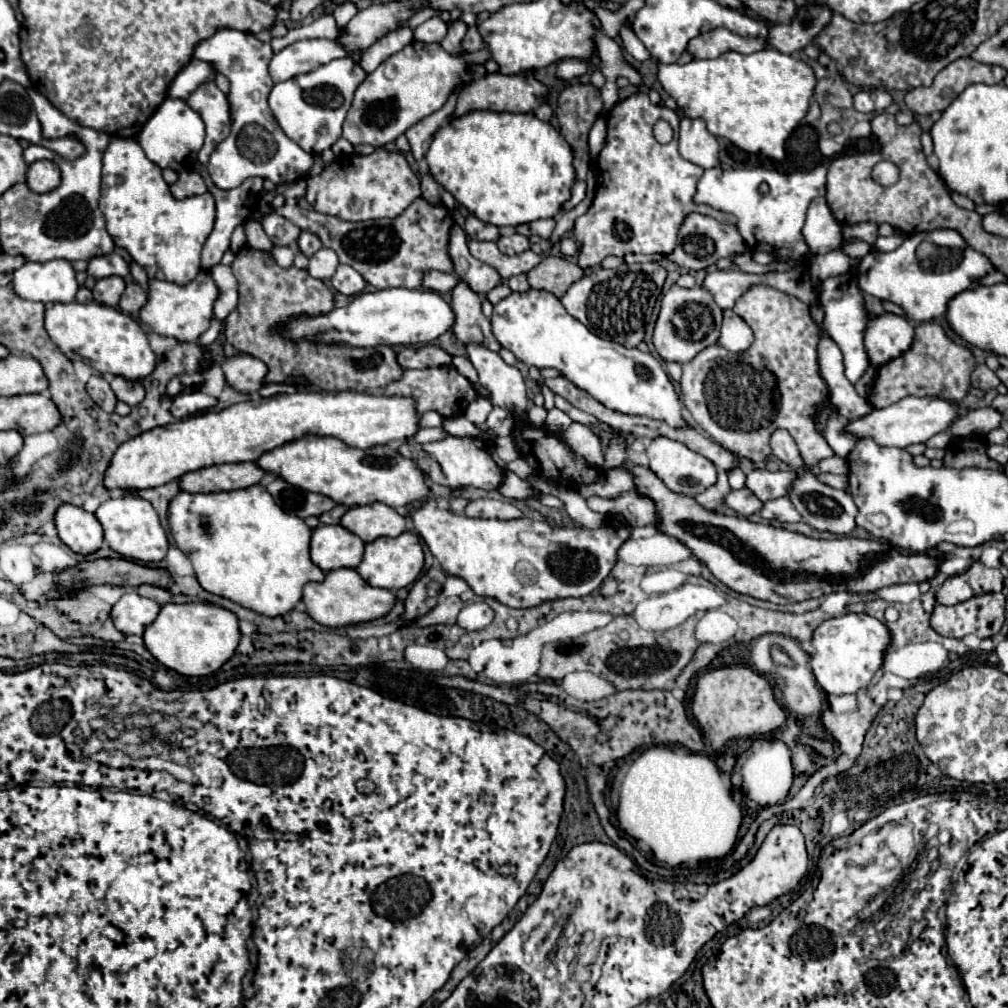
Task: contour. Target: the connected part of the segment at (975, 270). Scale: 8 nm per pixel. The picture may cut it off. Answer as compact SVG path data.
M933 229L907 235L903 245L891 253L871 249L857 267L857 283L865 293L899 305L907 319L923 323L941 317L957 293L975 285L991 269L991 261L971 249L959 233L953 229Z

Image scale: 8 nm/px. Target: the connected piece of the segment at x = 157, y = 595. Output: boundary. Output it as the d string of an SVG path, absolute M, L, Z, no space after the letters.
M139 585L135 591L143 597L147 597L147 599L153 599L159 605L165 605L165 603L173 601L173 595L167 589L159 589L159 587L153 587L153 585Z

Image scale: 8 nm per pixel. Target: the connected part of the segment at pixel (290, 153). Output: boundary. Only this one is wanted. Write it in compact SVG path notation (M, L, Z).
M219 29L213 37L201 41L195 51L195 59L211 63L219 73L223 73L229 83L229 105L231 105L231 133L225 141L217 145L209 161L209 175L219 189L239 187L247 177L263 177L277 183L297 181L307 177L313 167L313 155L303 151L295 141L291 141L281 127L277 125L267 97L271 93L273 81L267 71L267 65L273 57L273 49L267 43L261 43L251 33L235 29Z

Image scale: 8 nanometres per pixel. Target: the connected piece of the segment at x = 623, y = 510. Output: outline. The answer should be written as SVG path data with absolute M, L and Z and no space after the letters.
M637 489L625 491L615 499L605 499L605 497L589 497L587 505L597 511L597 513L613 513L613 515L623 515L631 527L643 527L649 523L655 523L657 519L657 509L655 501L651 497L641 495Z

